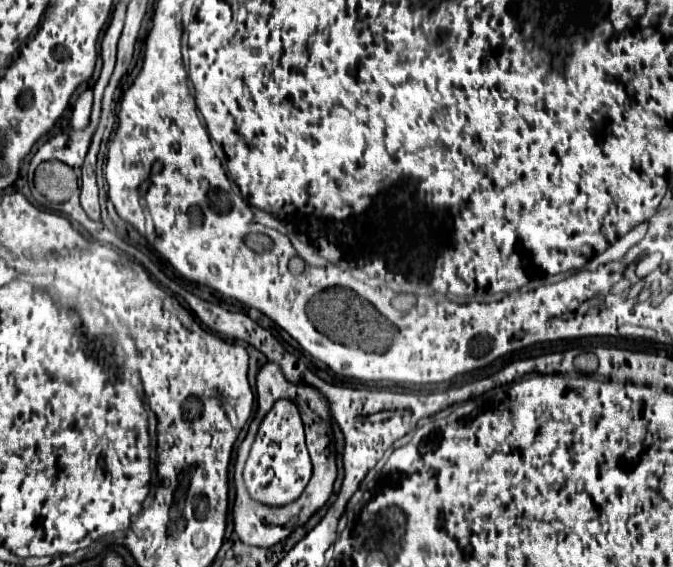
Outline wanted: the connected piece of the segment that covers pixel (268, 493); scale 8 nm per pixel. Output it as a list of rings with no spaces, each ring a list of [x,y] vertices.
[[[280,399],[268,411],[252,443],[243,477],[249,495],[268,507],[282,507],[302,495],[312,475],[312,463],[306,446],[304,425],[298,407]]]

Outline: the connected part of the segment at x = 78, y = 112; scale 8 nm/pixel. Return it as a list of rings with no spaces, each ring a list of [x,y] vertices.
[[[86,89],[78,95],[74,107],[72,107],[72,129],[80,131],[88,125],[92,111],[92,89]]]

